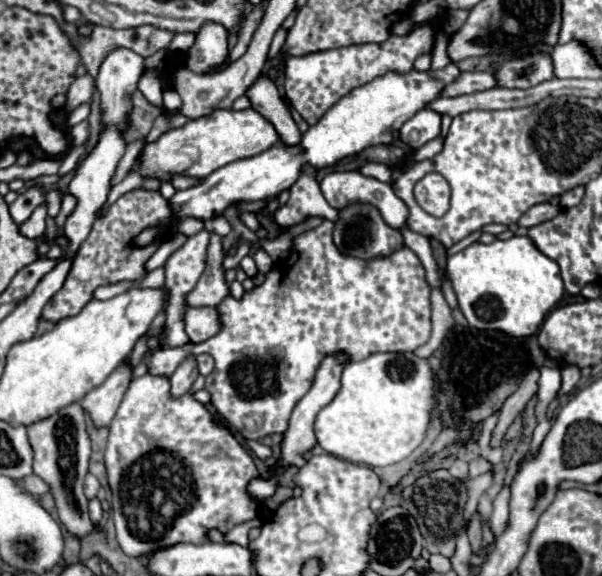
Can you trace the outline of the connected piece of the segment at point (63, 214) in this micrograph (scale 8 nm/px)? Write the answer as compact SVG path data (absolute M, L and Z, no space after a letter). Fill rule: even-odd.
M64 195L64 199L62 199L62 209L60 209L58 217L56 217L58 229L62 229L62 223L64 223L64 219L70 215L70 211L74 209L74 205L76 205L76 199L72 199L72 195Z

